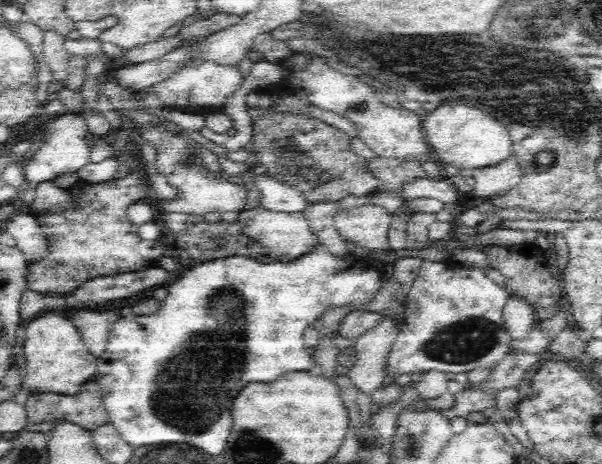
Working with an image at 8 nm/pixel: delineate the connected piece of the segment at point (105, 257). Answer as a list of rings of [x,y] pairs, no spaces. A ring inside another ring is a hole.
[[[146,164],[143,166],[136,165],[132,171],[123,179],[116,181],[94,184],[92,189],[88,188],[80,195],[80,205],[82,209],[76,209],[76,197],[72,196],[70,205],[64,213],[60,214],[38,214],[35,218],[40,224],[48,244],[48,253],[32,265],[28,265],[27,270],[27,287],[38,292],[48,294],[62,294],[65,296],[82,283],[90,281],[90,275],[100,275],[100,277],[110,277],[120,275],[122,272],[145,271],[150,267],[158,265],[157,260],[162,257],[165,251],[160,243],[149,243],[142,241],[138,237],[138,226],[130,225],[126,217],[128,207],[134,203],[141,203],[152,193],[152,189],[147,184]],[[92,201],[98,201],[98,207],[88,207]]]

